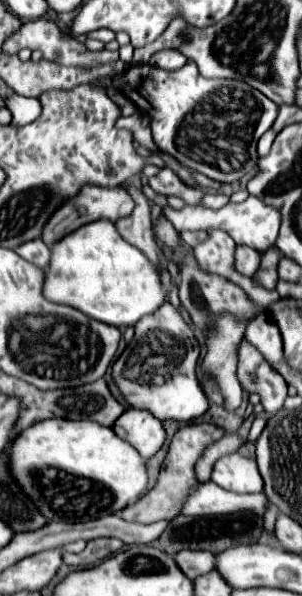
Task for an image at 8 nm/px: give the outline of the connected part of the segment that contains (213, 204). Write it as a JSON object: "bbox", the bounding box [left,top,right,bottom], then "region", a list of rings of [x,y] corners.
{"bbox":[201,193,229,209],"region":[[[205,193],[201,199],[201,205],[209,207],[209,209],[221,209],[227,203],[229,203],[229,197],[223,193]]]}

